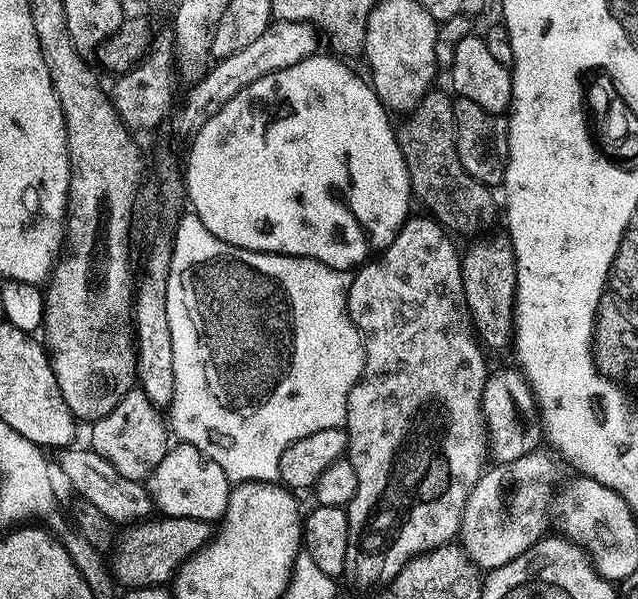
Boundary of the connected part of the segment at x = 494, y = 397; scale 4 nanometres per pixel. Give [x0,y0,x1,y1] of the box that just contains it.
[482,369,544,463]

